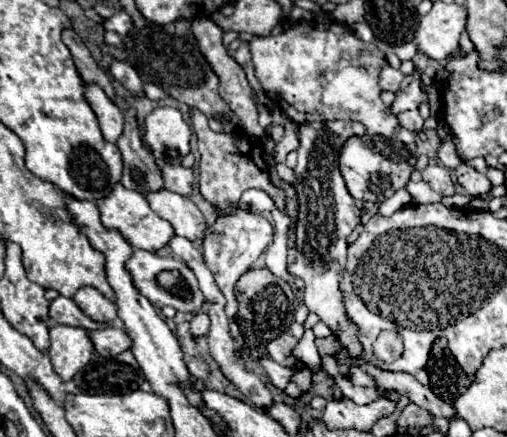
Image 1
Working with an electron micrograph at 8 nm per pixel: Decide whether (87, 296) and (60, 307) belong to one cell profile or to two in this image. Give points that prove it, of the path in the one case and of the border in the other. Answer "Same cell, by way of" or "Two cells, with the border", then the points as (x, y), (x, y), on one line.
Two cells, with the border (73, 299), (77, 303), (77, 306), (79, 306), (79, 308), (87, 316), (89, 316), (91, 320), (94, 320), (98, 323), (103, 323), (105, 326)

